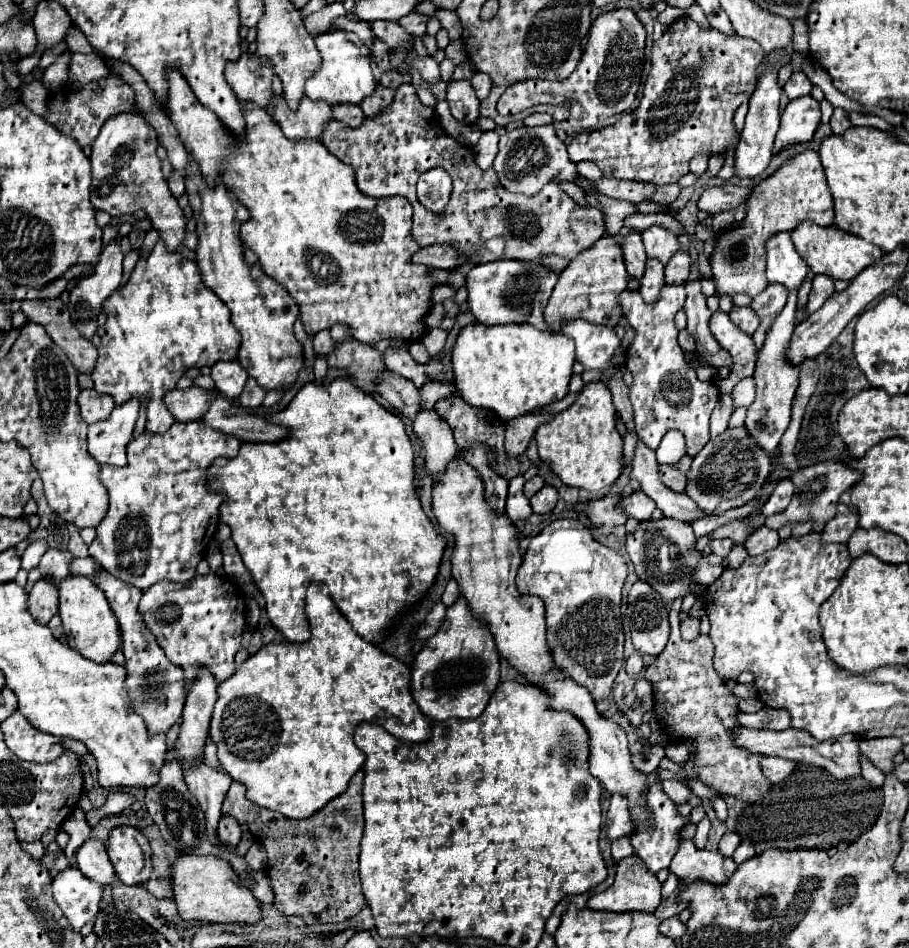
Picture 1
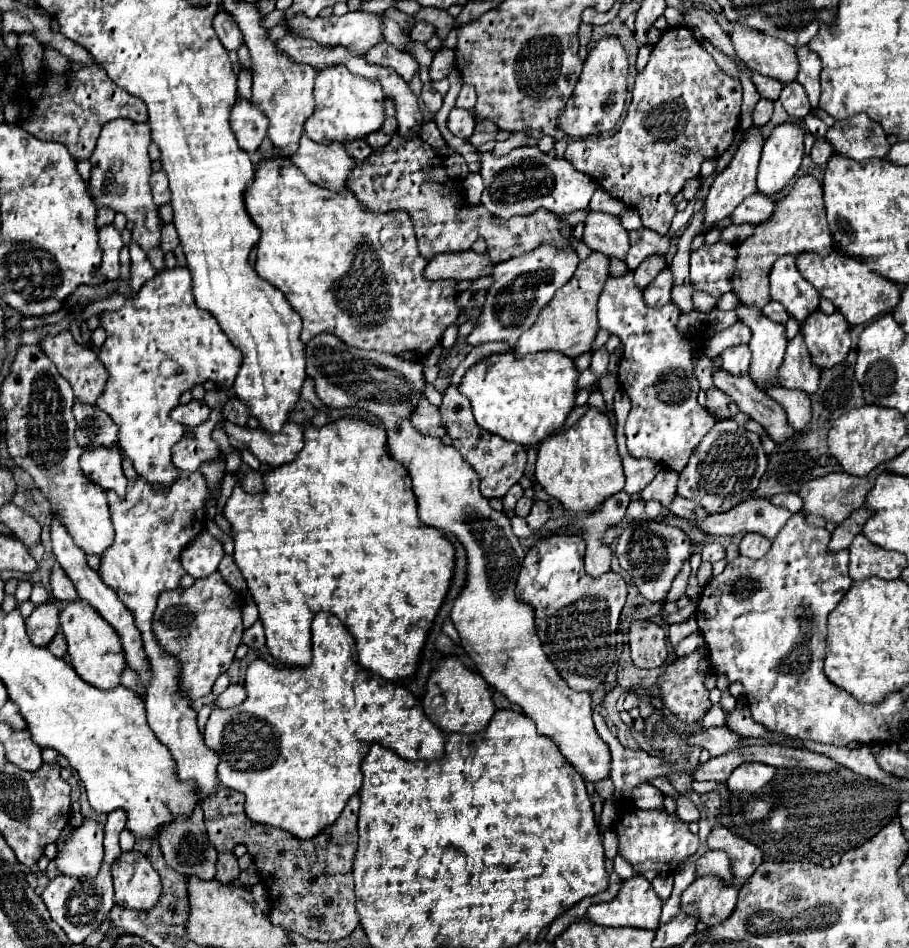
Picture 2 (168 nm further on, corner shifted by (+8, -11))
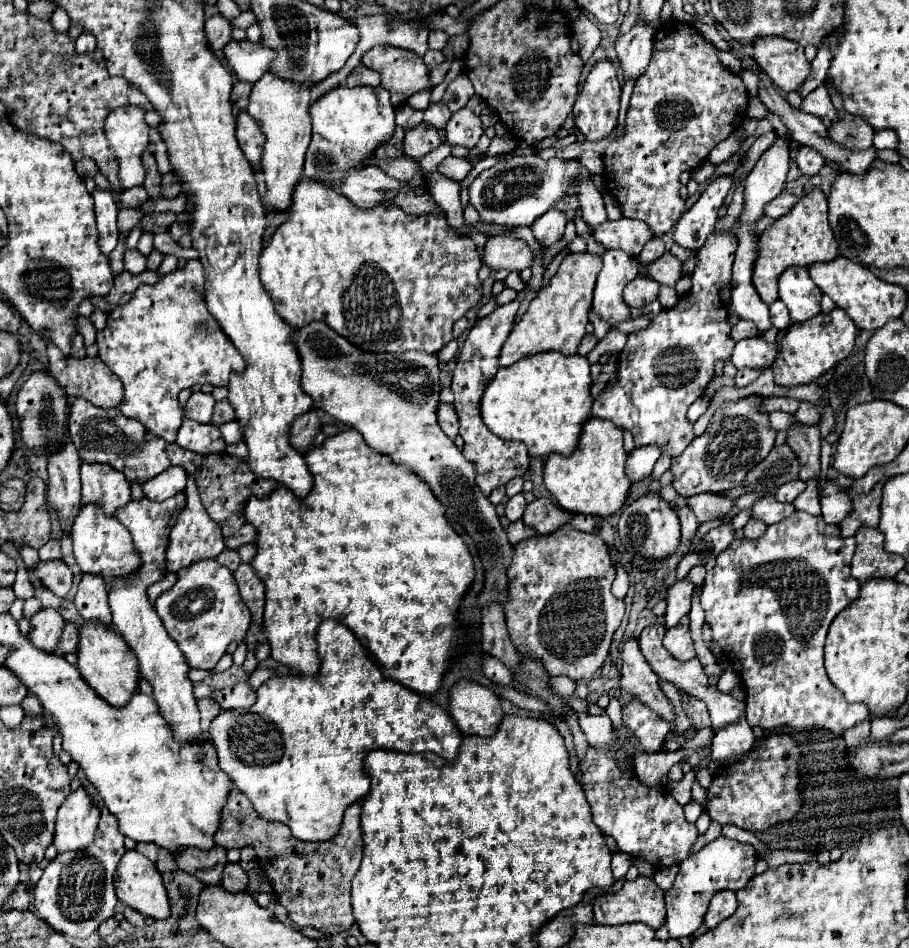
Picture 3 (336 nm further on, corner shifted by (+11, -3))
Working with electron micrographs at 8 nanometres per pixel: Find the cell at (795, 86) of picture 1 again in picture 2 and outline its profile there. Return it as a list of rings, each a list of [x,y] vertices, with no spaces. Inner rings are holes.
[[[799,82],[785,84],[779,100],[781,100],[783,108],[787,110],[787,114],[793,116],[793,118],[801,118],[803,120],[811,112],[811,104],[807,100],[807,92],[805,92],[805,88]]]

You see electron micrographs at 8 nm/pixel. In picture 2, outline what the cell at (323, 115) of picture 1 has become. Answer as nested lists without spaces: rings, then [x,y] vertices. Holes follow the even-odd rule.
[[[305,132],[299,140],[299,148],[289,156],[291,162],[315,184],[325,186],[333,192],[345,188],[347,174],[355,166],[353,158],[345,152],[339,142],[315,142]]]

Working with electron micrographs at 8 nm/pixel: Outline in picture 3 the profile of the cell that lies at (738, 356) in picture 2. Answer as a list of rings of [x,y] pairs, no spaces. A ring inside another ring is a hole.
[[[764,338],[740,340],[732,352],[732,362],[736,368],[770,368],[776,358],[778,346],[764,342]]]

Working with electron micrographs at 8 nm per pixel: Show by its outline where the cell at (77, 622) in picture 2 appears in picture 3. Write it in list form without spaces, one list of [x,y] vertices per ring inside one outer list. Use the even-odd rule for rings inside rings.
[[[86,622],[80,628],[80,648],[78,648],[78,670],[82,678],[90,684],[90,688],[104,698],[110,706],[122,708],[130,702],[130,698],[138,692],[140,682],[140,670],[138,670],[138,658],[132,652],[132,648],[124,642],[120,634],[116,634],[112,628],[102,624]]]

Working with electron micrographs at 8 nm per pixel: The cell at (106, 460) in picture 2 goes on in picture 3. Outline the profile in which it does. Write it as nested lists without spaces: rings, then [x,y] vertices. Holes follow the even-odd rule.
[[[82,464],[82,498],[80,506],[96,504],[104,510],[106,516],[114,516],[114,512],[130,502],[130,486],[124,482],[124,474],[112,470],[110,466],[88,466]]]

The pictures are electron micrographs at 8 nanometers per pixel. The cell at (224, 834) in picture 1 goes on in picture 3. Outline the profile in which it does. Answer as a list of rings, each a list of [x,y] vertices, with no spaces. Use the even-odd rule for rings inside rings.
[[[226,864],[224,866],[224,878],[222,878],[222,888],[238,894],[238,892],[248,892],[248,876],[240,868],[240,864]]]

